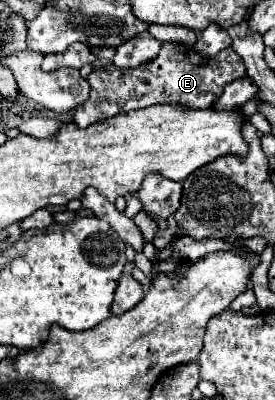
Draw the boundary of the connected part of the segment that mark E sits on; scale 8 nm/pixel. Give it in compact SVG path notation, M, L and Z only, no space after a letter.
M163 43L159 59L155 63L135 67L135 71L119 71L119 67L115 65L107 65L93 71L87 79L91 85L89 99L73 111L75 125L87 127L105 121L113 115L127 113L131 109L151 107L157 103L207 109L223 93L223 83L227 85L245 75L245 67L231 47L219 51L215 57L201 57L193 53L195 51L191 47L185 47L181 43Z

